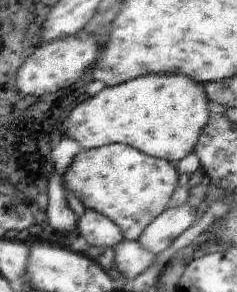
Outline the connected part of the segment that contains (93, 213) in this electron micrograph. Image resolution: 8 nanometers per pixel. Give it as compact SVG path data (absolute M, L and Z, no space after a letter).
M85 210L85 214L79 218L77 232L89 246L117 248L125 240L125 232L121 230L121 226L97 210Z

